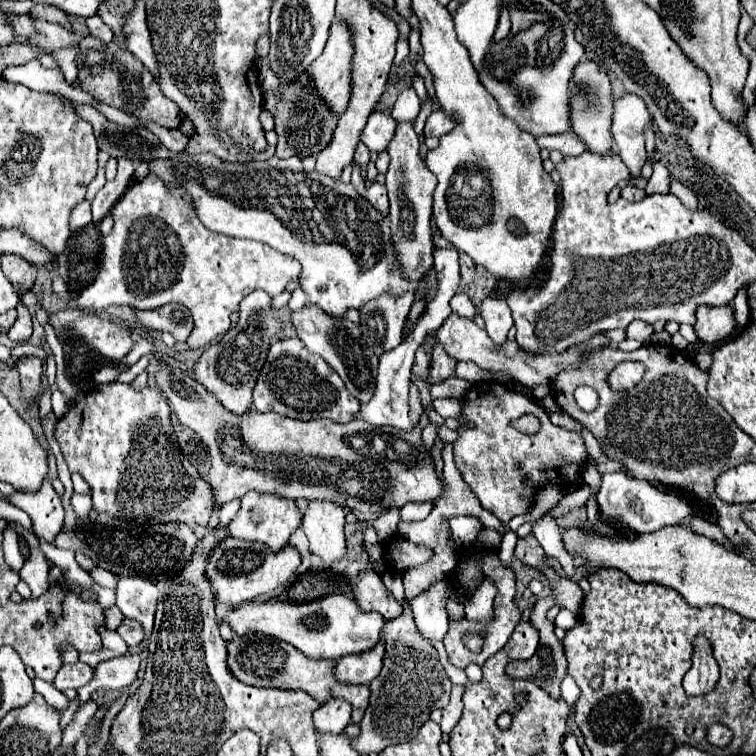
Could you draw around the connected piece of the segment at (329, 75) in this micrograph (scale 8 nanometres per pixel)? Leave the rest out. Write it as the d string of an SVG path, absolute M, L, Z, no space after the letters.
M336 20L330 26L330 38L326 42L324 52L308 68L308 74L314 82L314 86L318 88L322 98L328 102L332 112L336 112L336 114L346 110L348 100L350 100L350 92L352 92L352 56L354 56L352 30L348 28L348 24L344 20Z

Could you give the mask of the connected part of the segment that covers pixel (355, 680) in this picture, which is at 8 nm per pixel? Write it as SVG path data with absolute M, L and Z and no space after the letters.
M380 640L374 648L362 654L348 654L338 660L336 678L348 684L370 684L376 674L380 674L380 666L384 660L384 640Z

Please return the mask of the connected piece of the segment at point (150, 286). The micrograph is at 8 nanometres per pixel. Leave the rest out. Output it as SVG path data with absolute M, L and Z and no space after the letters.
M148 174L142 182L132 184L132 186L126 190L126 194L118 200L118 204L112 208L110 214L112 214L112 218L114 218L114 228L112 228L112 232L108 234L108 240L104 238L104 242L102 242L102 244L104 244L104 252L102 252L102 254L104 254L104 258L102 258L102 270L100 270L98 278L79 295L77 299L78 308L80 308L80 310L94 312L94 310L106 308L108 304L128 304L128 306L138 308L138 310L154 310L154 308L158 308L160 304L180 302L180 304L184 304L184 306L192 312L192 320L194 320L194 332L192 332L190 338L188 338L188 346L190 346L190 348L206 348L212 340L222 338L222 336L228 332L228 328L230 328L230 314L232 314L232 312L238 312L238 304L240 304L242 298L246 298L250 292L254 292L254 290L264 290L264 292L268 292L268 294L274 298L274 296L278 296L280 292L284 292L286 286L288 286L290 282L298 280L298 278L300 278L300 272L302 272L302 266L300 266L298 260L294 260L294 258L290 258L288 254L282 254L282 252L270 248L270 246L264 244L264 242L228 238L228 236L222 236L222 234L216 234L216 232L204 228L204 224L196 218L194 210L188 206L188 200L186 200L184 192L182 192L182 190L168 190L168 188L164 186L164 182L160 182L160 178L156 178L154 174Z

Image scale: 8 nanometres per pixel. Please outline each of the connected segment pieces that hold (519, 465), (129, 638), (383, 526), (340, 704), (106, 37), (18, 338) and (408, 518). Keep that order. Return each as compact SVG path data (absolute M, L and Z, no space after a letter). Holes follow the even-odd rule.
M484 382L472 386L462 400L460 422L454 442L454 462L464 482L480 500L482 508L492 512L504 526L518 514L528 514L536 506L536 494L546 484L580 480L582 468L588 464L588 450L580 434L568 432L550 422L544 408L530 398L506 390L498 382ZM522 414L540 418L540 430L534 436L518 432L510 420Z
M128 618L122 620L122 624L118 626L116 632L122 636L122 640L124 640L128 646L136 646L136 644L140 644L142 638L144 638L142 626L138 626L138 622L128 620Z
M386 510L384 514L380 514L374 520L374 528L378 532L378 544L382 546L384 542L388 542L392 538L392 534L398 528L398 510Z
M332 698L324 702L314 712L314 728L320 734L340 734L350 722L350 704L342 698Z
M100 16L88 18L88 20L86 20L86 26L90 28L90 34L92 34L94 38L98 38L102 44L110 44L110 42L112 42L112 30L102 22Z
M22 302L18 304L18 318L16 318L16 322L14 322L14 326L10 328L10 332L8 332L8 338L12 340L12 342L16 342L16 344L22 344L22 342L26 342L28 338L30 338L30 334L32 334L32 316L30 316L30 312L26 310L26 306L22 306Z
M416 504L402 506L400 508L400 522L420 522L430 514L432 508L434 506L416 506Z

